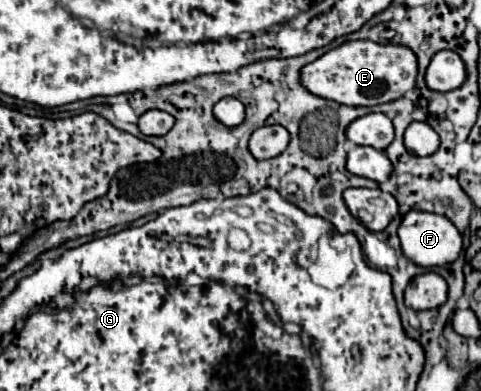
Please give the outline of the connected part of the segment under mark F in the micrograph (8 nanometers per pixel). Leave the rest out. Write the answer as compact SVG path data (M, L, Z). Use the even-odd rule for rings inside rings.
M417 210L403 216L403 222L399 226L399 240L401 240L403 254L413 264L425 266L425 268L445 266L445 264L455 262L459 258L459 254L461 254L461 248L463 248L461 234L453 226L453 222L449 222L445 216L431 214L431 212L417 212Z

